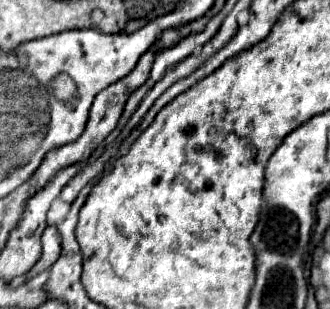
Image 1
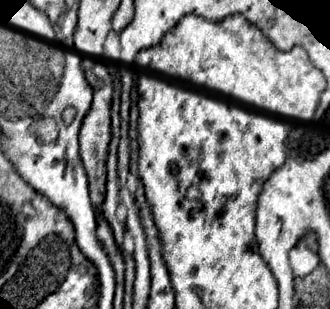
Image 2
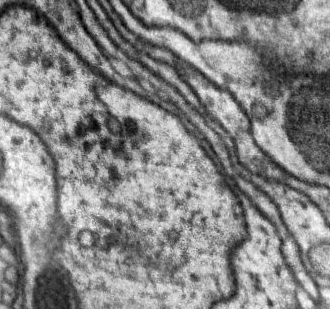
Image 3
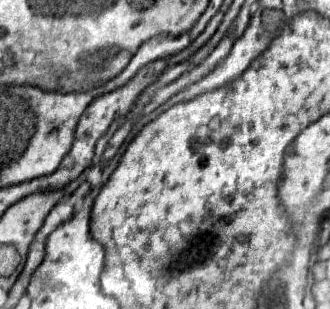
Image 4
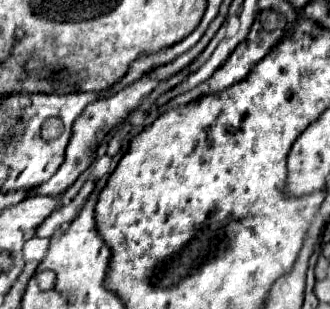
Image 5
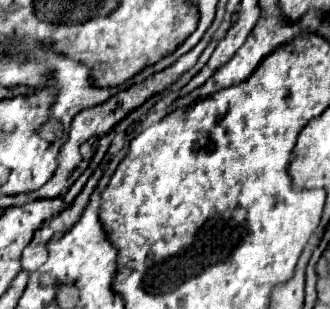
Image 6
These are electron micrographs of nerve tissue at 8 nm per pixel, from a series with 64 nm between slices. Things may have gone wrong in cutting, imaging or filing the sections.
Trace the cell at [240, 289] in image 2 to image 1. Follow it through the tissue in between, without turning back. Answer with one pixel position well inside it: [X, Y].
[165, 237]

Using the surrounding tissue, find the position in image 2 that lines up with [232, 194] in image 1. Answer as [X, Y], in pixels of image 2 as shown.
[248, 146]

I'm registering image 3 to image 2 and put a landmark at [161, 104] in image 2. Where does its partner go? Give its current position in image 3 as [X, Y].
[191, 171]

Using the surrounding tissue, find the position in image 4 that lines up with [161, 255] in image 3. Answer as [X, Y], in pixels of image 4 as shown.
[168, 255]

